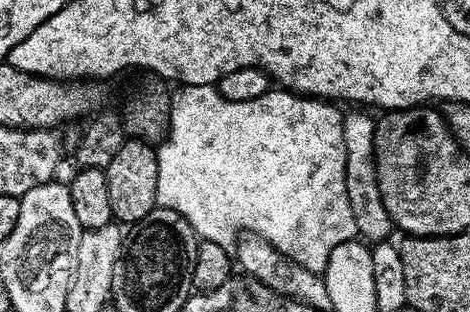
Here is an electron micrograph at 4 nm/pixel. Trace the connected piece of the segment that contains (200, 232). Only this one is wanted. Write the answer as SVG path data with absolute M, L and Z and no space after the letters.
M208 83L182 85L177 89L179 91L175 90L170 96L170 132L156 149L158 153L157 206L167 207L183 215L192 225L194 234L199 240L207 239L213 243L225 244L229 235L237 236L242 232L257 235L294 263L299 263L301 267L312 273L322 275L328 265L328 257L332 249L336 249L336 245L344 245L349 239L358 235L356 217L352 217L352 205L348 201L343 112L338 112L333 102L323 101L317 97L303 97L285 89L268 90L264 93L264 97L256 97L256 101L228 101L219 94L217 86Z

